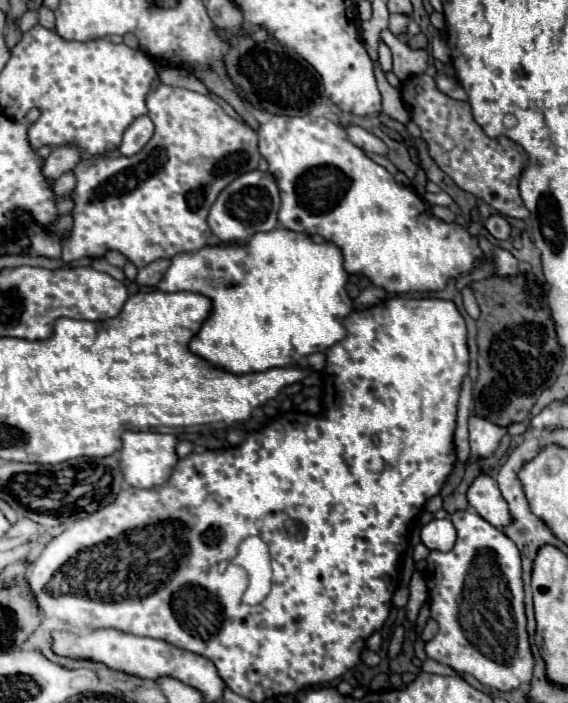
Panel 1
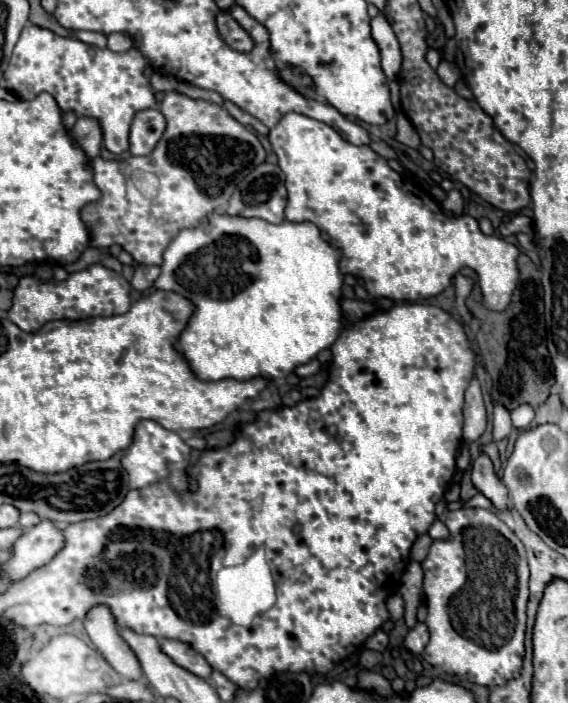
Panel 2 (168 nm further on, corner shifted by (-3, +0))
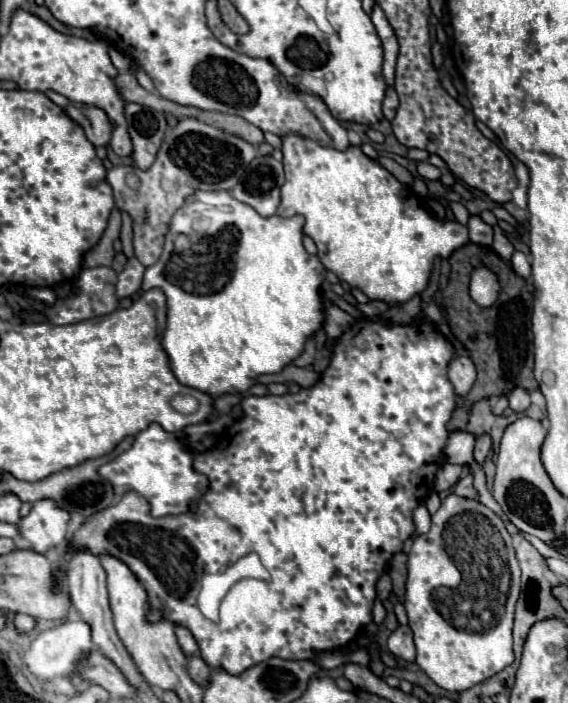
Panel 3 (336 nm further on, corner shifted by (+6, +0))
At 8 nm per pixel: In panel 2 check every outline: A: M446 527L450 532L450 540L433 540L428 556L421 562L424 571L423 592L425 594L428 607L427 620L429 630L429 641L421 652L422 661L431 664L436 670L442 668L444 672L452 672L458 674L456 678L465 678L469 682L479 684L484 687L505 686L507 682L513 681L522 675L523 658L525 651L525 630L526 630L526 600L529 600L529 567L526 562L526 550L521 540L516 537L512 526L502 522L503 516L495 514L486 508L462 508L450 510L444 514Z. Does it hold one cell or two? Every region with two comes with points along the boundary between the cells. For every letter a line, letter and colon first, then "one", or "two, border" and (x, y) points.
A: one

